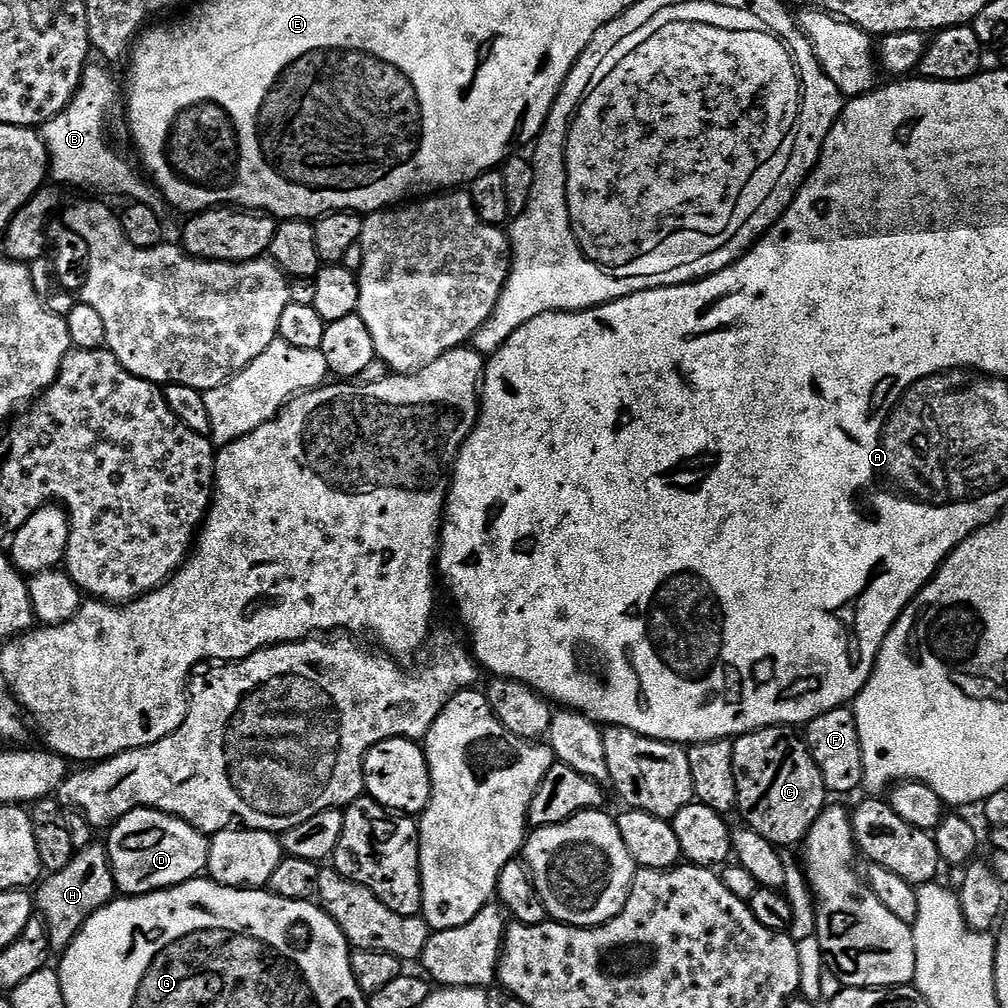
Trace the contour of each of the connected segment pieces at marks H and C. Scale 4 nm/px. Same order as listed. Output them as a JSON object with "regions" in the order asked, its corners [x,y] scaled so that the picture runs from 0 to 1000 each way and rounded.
{"regions":[[[[99,835],[78,842],[72,849],[69,859],[45,868],[35,882],[34,901],[44,914],[52,944],[56,946],[64,944],[81,923],[83,916],[97,903],[101,903],[116,892],[116,889],[107,842]]],[[[782,720],[754,722],[751,726],[741,726],[738,730],[729,731],[728,744],[728,777],[732,780],[730,800],[741,820],[747,821],[760,835],[769,837],[775,843],[781,843],[785,837],[797,838],[802,829],[804,819],[817,807],[823,794],[823,787],[817,781],[815,768],[812,768],[812,760],[804,748],[801,737],[789,730]]]]}

